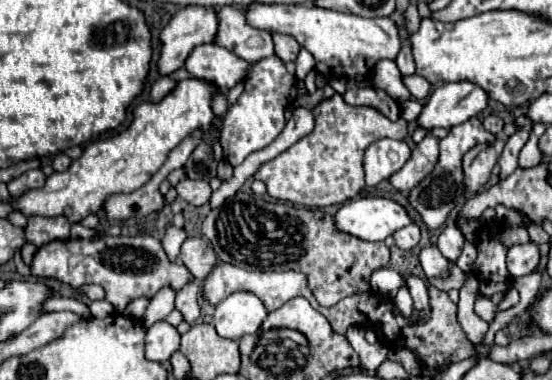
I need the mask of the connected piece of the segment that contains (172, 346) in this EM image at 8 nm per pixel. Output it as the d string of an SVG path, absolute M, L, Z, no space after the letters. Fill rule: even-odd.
M157 321L145 335L145 357L163 363L179 349L179 331L167 321Z

